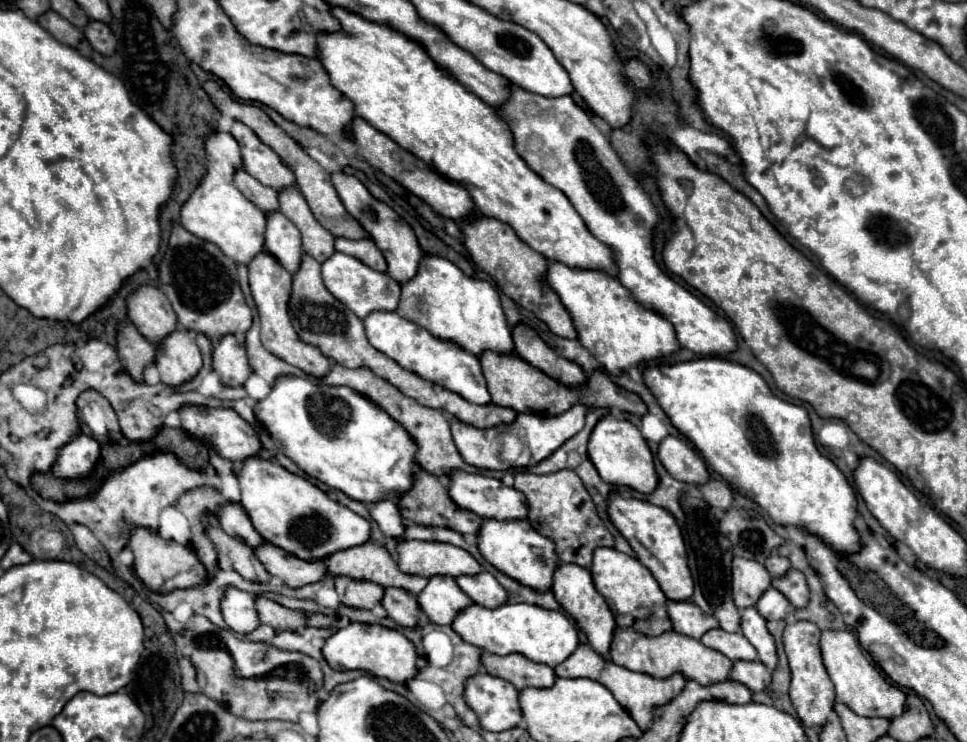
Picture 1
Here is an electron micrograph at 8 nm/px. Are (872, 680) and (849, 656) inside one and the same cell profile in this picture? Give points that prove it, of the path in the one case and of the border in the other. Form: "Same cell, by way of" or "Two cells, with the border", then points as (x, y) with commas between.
Same cell, by way of (863, 663)

